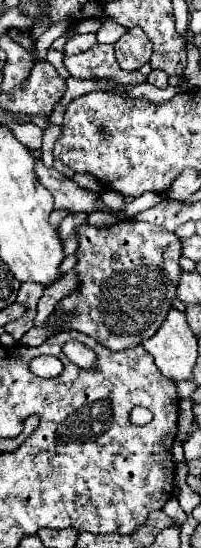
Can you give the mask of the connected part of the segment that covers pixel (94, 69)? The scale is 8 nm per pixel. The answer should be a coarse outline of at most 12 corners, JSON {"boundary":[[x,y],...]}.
{"boundary":[[112,44],[64,56],[64,66],[80,80],[121,85],[146,82],[139,71],[122,70]]}

